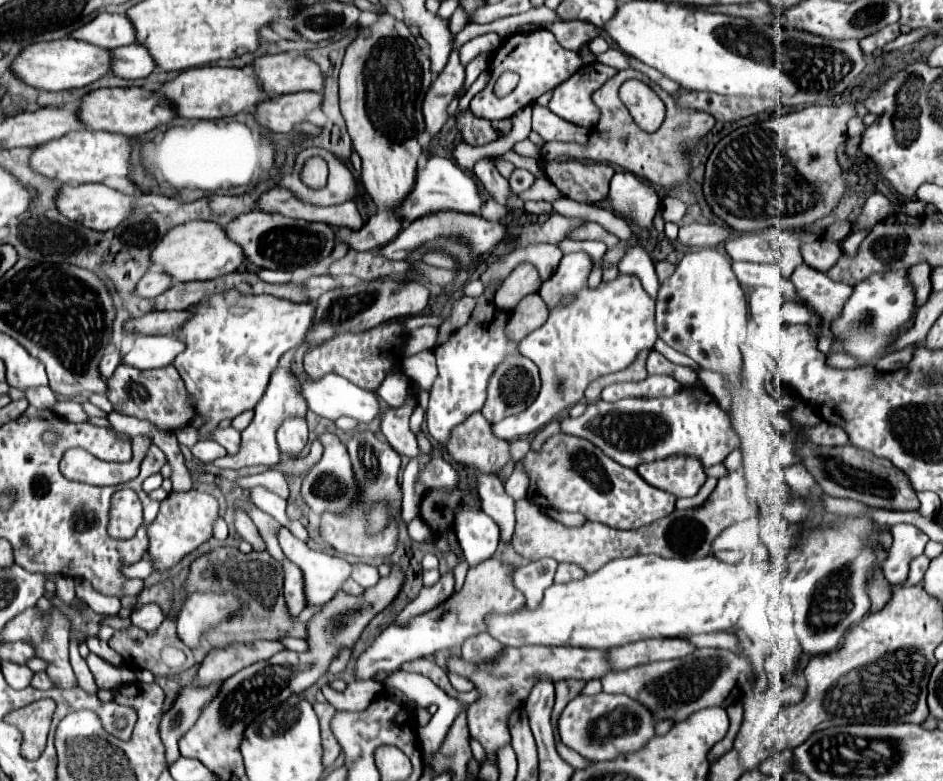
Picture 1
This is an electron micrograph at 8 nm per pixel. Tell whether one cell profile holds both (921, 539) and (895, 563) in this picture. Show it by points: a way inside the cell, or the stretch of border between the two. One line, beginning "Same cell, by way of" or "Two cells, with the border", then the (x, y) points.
Same cell, by way of (904, 545)

